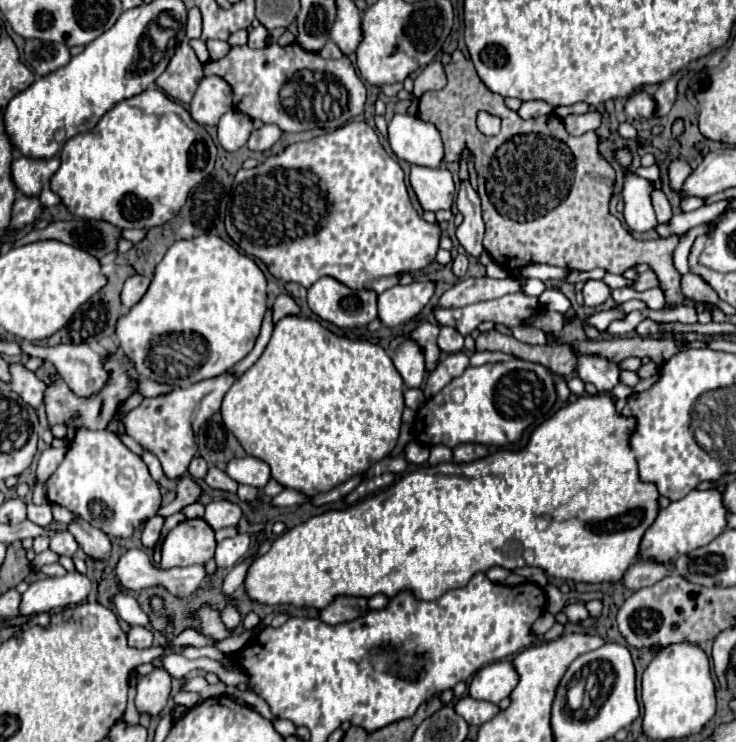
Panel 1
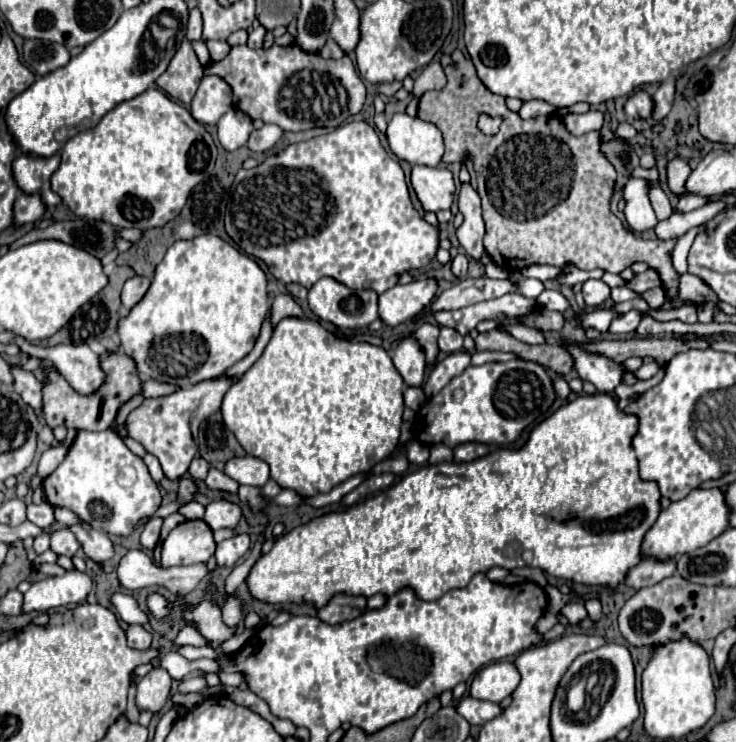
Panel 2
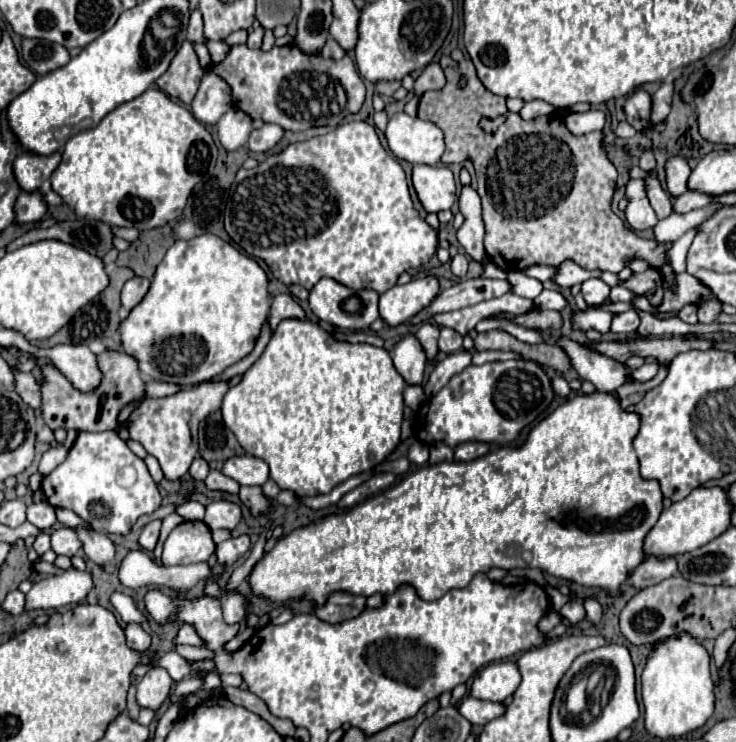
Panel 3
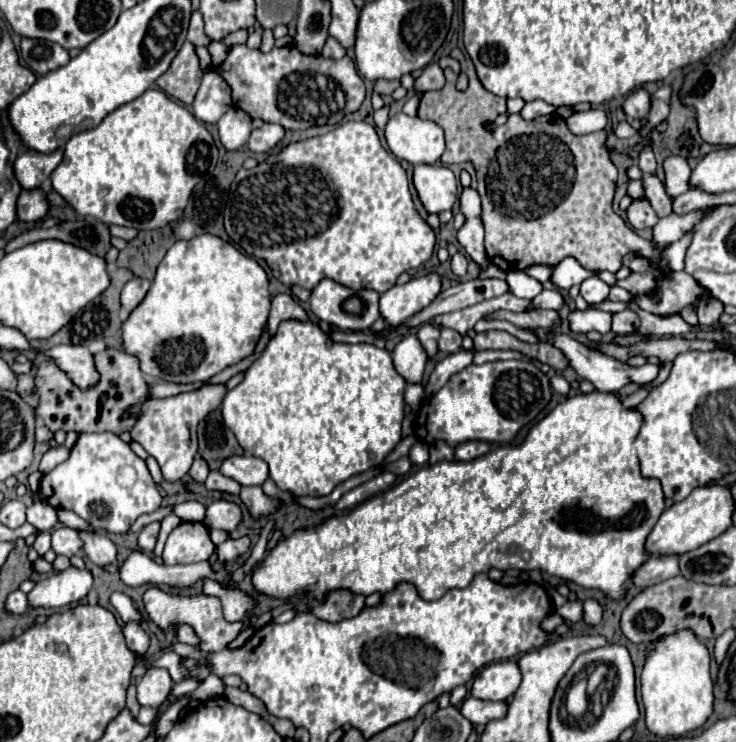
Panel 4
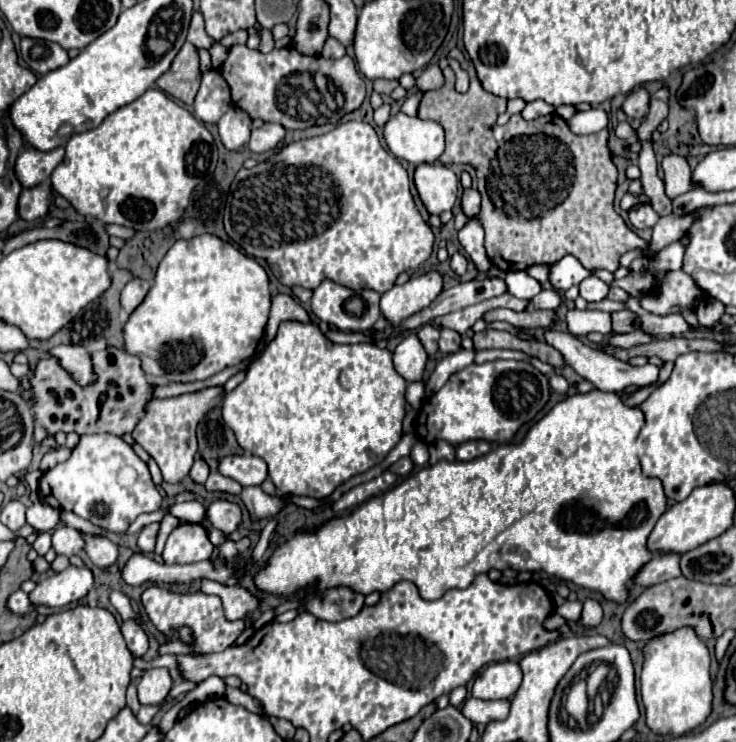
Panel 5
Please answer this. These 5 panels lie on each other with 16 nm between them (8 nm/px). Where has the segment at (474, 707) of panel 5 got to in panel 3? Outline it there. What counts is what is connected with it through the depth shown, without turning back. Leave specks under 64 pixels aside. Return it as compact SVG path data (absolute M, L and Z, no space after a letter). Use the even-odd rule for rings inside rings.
M464 696L456 708L474 726L478 726L478 724L482 726L482 724L502 716L504 710L506 710L498 702L484 702L484 700L478 700L478 698L472 698L472 696Z

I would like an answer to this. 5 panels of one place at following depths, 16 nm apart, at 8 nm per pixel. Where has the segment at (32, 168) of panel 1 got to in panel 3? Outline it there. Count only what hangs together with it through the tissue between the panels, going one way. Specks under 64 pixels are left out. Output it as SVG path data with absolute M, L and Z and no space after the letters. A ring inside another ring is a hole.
M22 152L14 160L14 176L16 176L20 190L38 192L40 186L58 168L58 164L60 164L60 152L56 152L52 156L36 156L36 154Z

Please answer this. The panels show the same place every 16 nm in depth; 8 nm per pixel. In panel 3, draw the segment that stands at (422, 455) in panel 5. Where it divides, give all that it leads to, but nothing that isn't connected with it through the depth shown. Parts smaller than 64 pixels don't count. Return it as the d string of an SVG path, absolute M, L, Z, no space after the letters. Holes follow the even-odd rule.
M412 442L408 448L408 460L414 464L426 464L428 462L428 446L420 444L420 442Z

